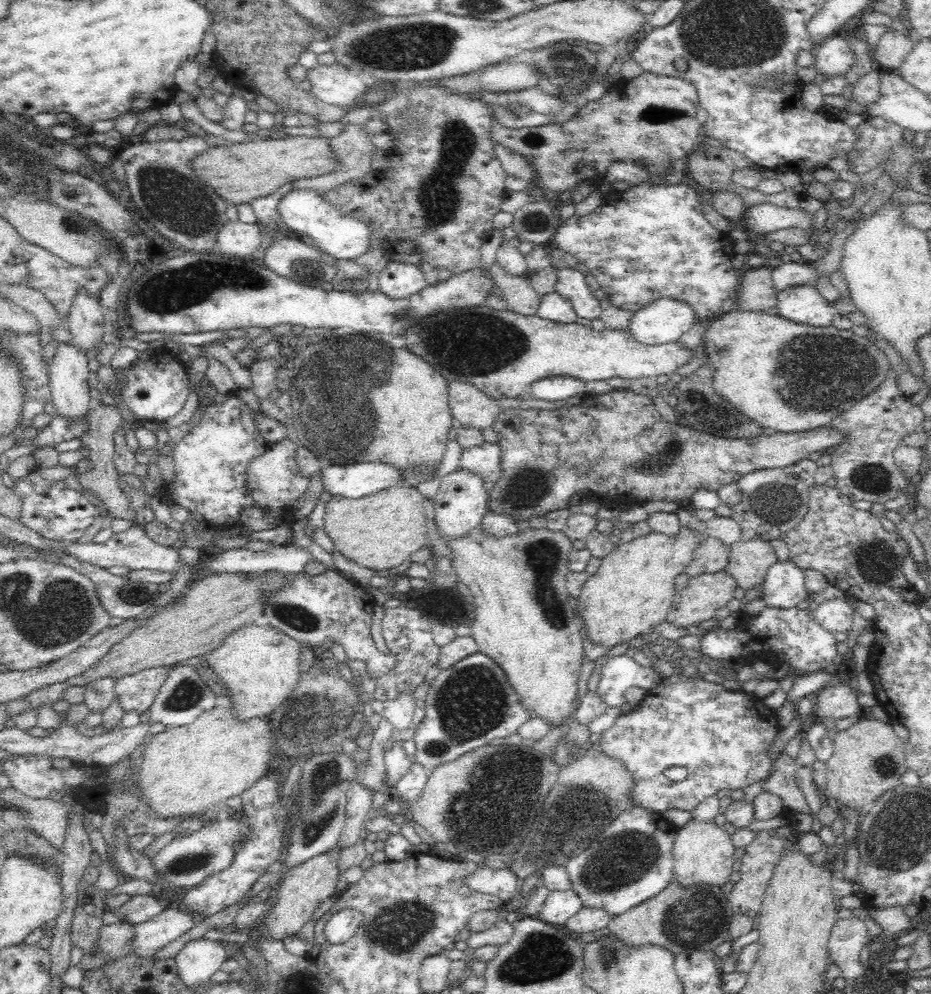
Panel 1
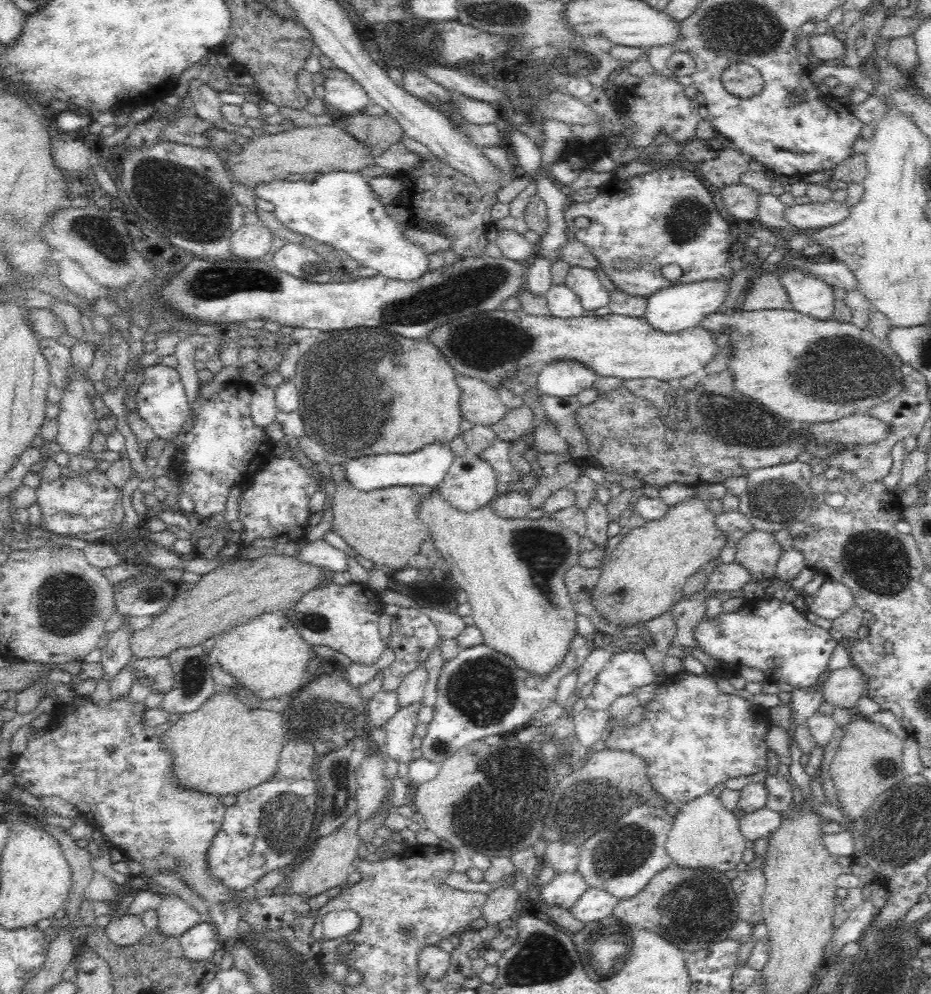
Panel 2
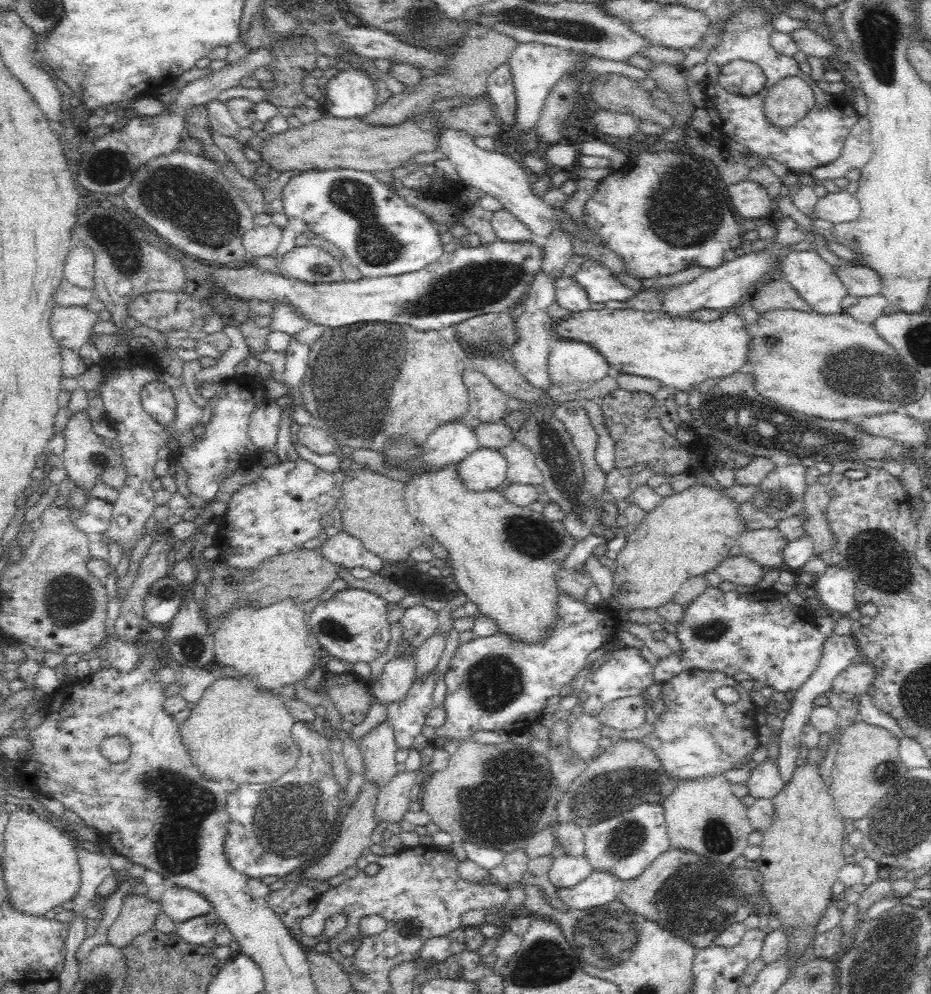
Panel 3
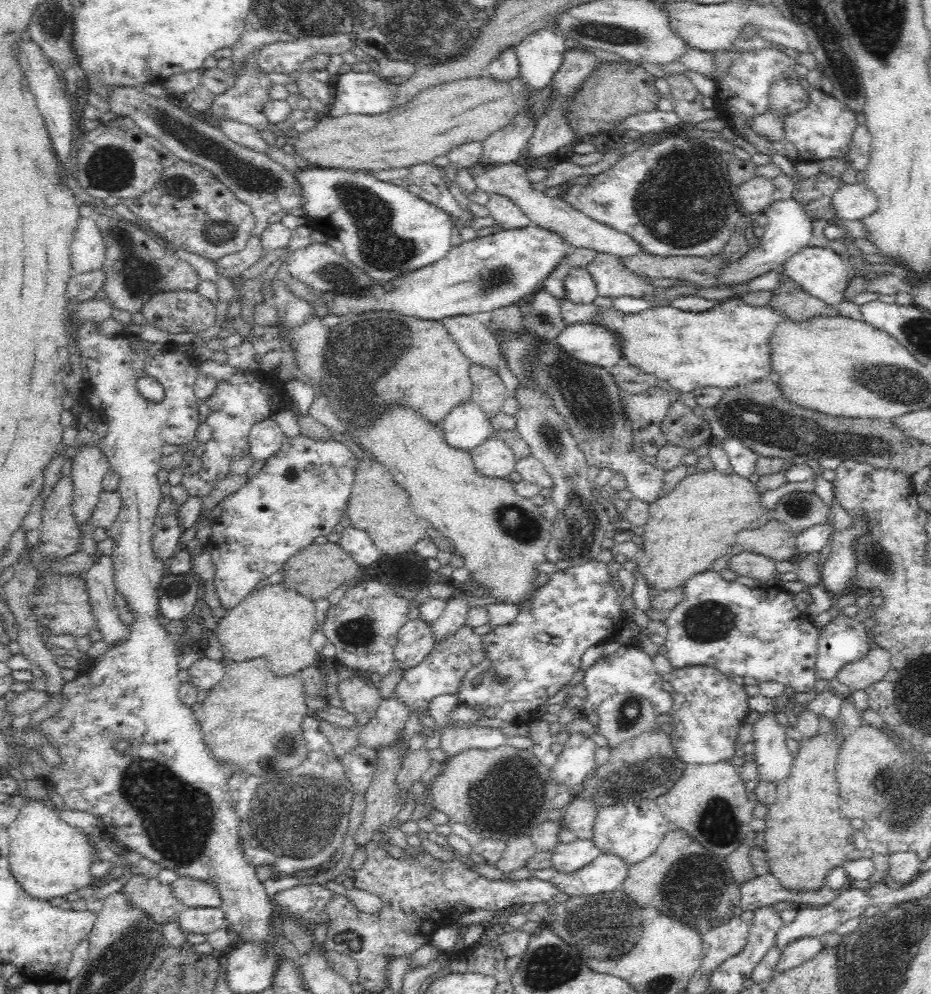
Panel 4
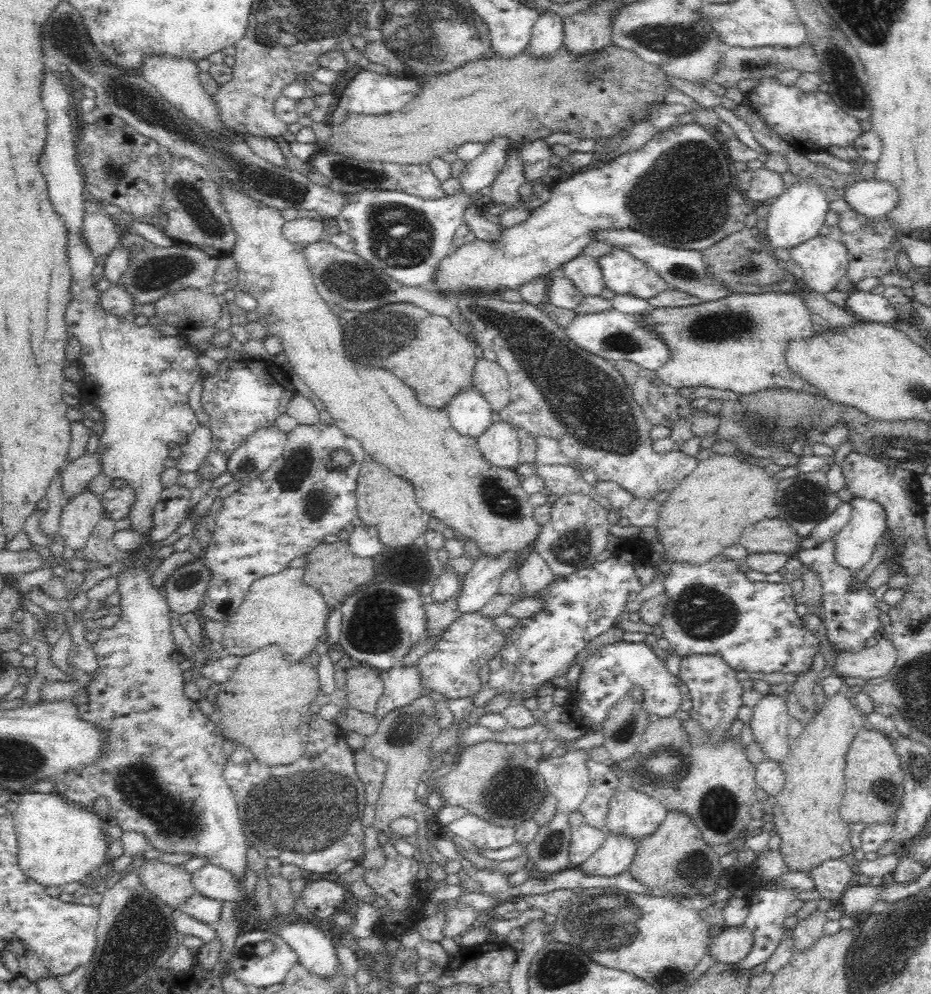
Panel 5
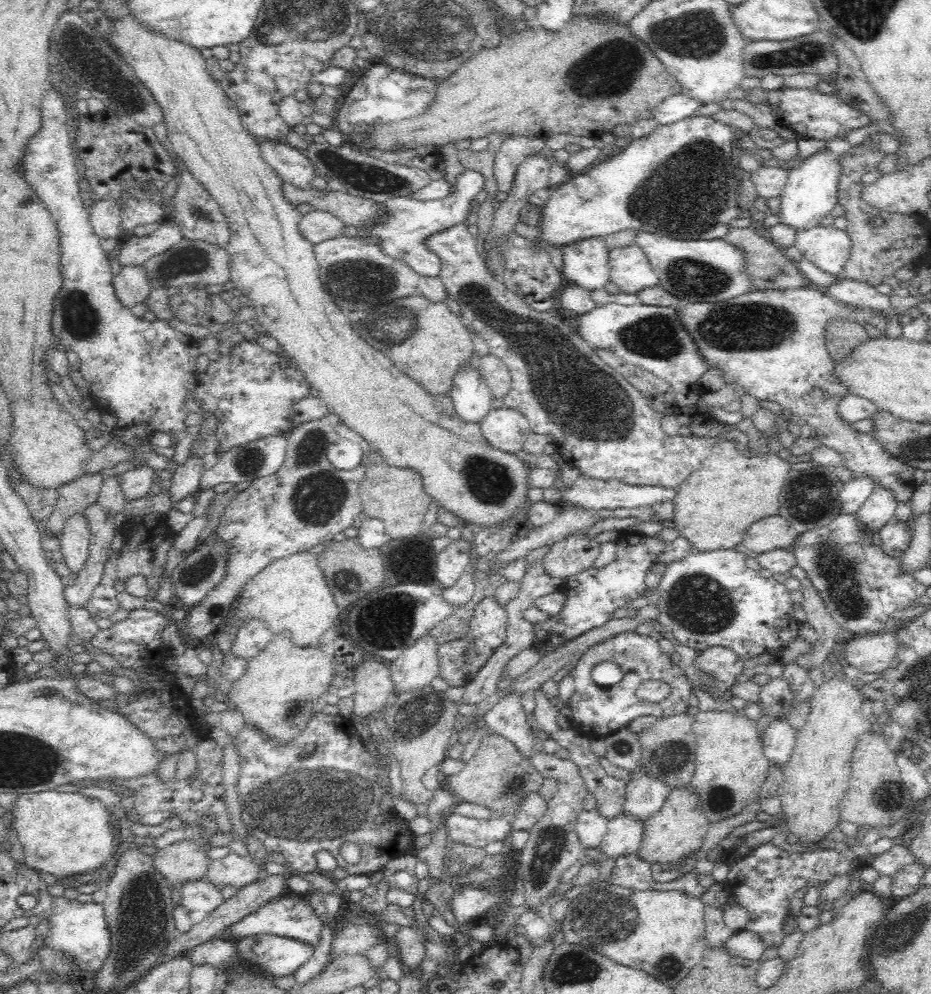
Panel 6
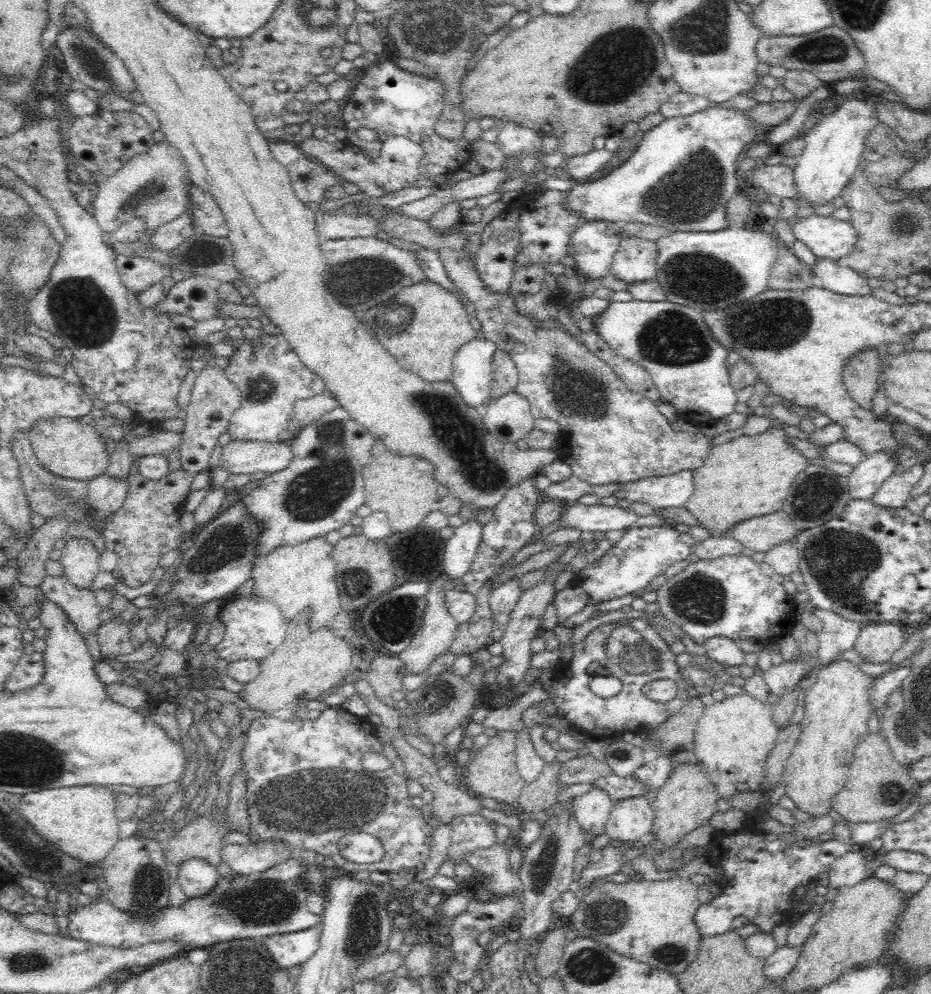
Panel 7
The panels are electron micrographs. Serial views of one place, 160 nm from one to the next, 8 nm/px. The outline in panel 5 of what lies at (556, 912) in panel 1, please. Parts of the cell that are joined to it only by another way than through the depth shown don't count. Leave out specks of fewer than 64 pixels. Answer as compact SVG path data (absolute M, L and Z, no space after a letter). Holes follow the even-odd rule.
M587 822L572 827L570 841L570 866L572 868L586 862L598 850L606 838L605 831L594 828Z

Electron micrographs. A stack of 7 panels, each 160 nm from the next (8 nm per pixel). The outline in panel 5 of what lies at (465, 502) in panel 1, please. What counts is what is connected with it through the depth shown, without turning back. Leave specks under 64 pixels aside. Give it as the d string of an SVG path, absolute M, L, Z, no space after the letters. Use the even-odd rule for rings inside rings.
M505 420L492 422L477 436L480 452L494 466L515 469L520 464L520 430Z

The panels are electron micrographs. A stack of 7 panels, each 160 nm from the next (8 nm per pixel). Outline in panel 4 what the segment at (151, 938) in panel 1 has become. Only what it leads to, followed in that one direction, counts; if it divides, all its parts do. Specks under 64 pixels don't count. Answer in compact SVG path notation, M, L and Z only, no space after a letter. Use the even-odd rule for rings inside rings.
M181 876L171 883L171 887L177 899L185 906L216 908L222 902L218 887L199 878Z

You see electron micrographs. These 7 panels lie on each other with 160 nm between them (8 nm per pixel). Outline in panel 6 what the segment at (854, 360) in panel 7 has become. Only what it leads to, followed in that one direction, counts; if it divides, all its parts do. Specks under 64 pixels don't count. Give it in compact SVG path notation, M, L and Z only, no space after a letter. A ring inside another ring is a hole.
M835 320L827 324L826 346L835 363L846 360L852 351L870 339L862 325L848 320Z

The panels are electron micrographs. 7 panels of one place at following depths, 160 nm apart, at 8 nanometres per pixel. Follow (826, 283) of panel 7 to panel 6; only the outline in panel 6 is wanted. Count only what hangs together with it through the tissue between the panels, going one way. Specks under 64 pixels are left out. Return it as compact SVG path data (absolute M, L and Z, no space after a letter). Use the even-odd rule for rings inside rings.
M844 274L836 275L834 282L825 290L830 296L848 306L864 306L864 309L872 309L878 313L892 310L888 295L876 291L875 287L866 282L848 278Z

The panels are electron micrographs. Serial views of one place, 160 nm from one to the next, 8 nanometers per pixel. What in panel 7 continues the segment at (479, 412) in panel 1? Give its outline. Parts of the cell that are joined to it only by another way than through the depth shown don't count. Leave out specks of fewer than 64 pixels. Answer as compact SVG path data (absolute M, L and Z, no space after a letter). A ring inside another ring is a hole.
M496 349L492 359L489 401L515 390L519 381L516 363L505 350Z

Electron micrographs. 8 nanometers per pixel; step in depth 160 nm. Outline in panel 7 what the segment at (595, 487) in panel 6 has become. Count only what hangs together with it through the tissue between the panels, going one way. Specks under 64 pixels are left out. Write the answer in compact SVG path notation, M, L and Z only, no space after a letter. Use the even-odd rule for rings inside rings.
M694 469L678 470L674 474L649 476L634 482L621 483L614 496L628 498L631 503L644 502L654 509L686 508L694 492Z

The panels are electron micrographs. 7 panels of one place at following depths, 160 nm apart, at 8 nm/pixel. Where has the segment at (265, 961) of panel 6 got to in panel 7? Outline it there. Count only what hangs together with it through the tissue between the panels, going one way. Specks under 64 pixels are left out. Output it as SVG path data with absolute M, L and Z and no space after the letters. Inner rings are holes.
M322 925L308 926L304 930L273 934L263 937L264 946L280 968L288 969L306 962L319 947Z

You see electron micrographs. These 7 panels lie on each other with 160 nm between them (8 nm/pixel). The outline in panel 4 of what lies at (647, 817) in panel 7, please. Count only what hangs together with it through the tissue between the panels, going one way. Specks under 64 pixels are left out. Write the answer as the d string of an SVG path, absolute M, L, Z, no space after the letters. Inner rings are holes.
M601 852L592 862L582 866L580 870L570 872L558 872L554 867L530 870L531 876L540 880L547 880L559 886L561 892L566 892L570 896L588 896L588 894L600 894L600 892L610 892L622 886L624 879L628 876L630 864L622 860L615 854Z

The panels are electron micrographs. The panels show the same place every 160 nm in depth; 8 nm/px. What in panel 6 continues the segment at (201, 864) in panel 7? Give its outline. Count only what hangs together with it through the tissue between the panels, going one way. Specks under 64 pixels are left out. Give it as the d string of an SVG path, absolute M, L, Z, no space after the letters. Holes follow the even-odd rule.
M205 877L200 880L188 880L180 886L180 889L182 895L180 903L189 912L194 910L212 912L224 901L220 887Z

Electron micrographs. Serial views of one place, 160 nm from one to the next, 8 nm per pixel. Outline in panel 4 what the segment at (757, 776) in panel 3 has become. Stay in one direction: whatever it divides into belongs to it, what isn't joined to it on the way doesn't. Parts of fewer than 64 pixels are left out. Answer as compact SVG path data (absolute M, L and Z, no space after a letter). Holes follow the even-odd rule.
M774 712L759 714L759 717L752 724L755 762L762 780L777 783L790 774L794 757L792 757L792 753L788 749L788 745L786 745L788 737L786 736L785 727L784 724L777 721Z

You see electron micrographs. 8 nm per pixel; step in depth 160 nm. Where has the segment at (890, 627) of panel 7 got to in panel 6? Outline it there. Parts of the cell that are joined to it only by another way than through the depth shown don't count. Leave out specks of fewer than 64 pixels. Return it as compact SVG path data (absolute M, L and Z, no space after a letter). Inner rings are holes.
M895 629L860 634L847 642L843 664L856 666L862 673L883 672L890 668L898 648Z

